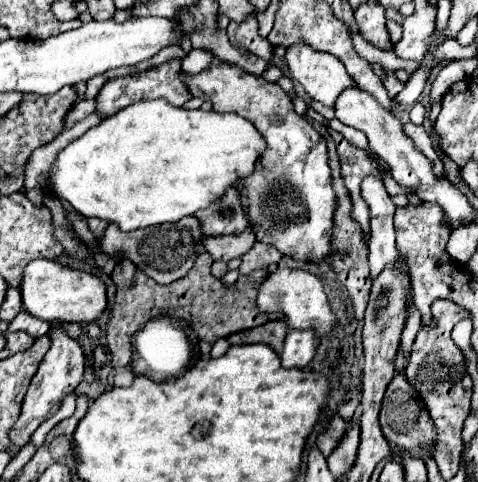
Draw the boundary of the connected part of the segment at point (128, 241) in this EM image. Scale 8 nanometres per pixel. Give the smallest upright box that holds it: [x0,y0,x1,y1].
[96,216,204,284]

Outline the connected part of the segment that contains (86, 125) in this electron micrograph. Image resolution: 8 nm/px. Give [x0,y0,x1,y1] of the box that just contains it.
[24,112,101,190]

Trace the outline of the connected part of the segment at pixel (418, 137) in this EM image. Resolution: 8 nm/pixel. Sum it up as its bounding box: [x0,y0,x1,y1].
[404,122,445,176]

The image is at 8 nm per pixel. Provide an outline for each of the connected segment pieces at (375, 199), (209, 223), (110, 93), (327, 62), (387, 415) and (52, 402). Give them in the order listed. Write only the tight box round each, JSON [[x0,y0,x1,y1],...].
[[362,176,402,280],[194,188,248,236],[96,58,192,118],[286,42,354,106],[380,374,436,454],[8,324,84,454]]

